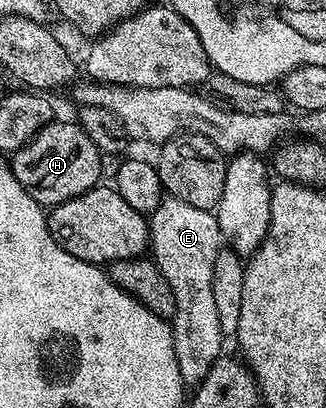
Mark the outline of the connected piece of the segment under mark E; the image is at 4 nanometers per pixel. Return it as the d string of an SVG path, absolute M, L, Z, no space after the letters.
M168 196L158 204L158 208L150 216L150 254L162 276L166 276L170 292L174 292L176 311L170 320L174 336L174 356L178 356L178 372L188 388L200 385L206 372L210 372L212 365L222 357L223 350L220 349L226 342L226 336L220 331L218 311L214 304L214 260L221 249L218 220L211 210L194 208L194 204L186 204L186 200Z

